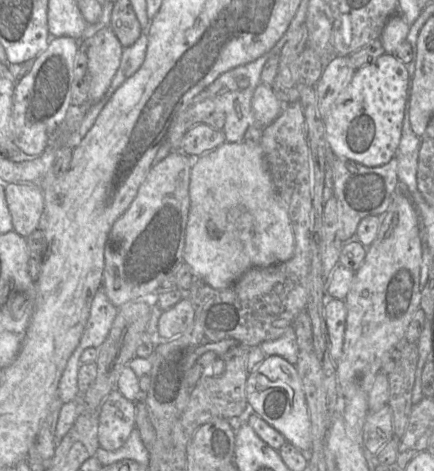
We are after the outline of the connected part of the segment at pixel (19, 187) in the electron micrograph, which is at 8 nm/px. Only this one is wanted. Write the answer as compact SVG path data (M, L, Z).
M4 183L5 197L12 218L13 230L26 238L39 223L44 210L41 189L30 183Z

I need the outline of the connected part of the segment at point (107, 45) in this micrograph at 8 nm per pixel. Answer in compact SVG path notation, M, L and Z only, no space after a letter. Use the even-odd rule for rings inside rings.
M111 26L103 27L92 37L83 39L80 46L84 46L91 76L87 105L89 107L100 101L108 90L120 65L124 48Z

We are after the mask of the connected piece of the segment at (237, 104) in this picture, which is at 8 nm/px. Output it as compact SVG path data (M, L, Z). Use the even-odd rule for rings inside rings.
M265 53L253 62L238 66L221 74L212 84L192 99L192 104L201 103L204 100L211 100L225 114L223 132L226 142L244 142L246 130L250 126L257 124L251 101L255 89L261 84L261 72L268 60L268 53Z

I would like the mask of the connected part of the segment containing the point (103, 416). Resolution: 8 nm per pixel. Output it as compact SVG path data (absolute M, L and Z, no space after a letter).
M112 390L99 408L98 441L107 451L119 449L136 427L136 402Z

